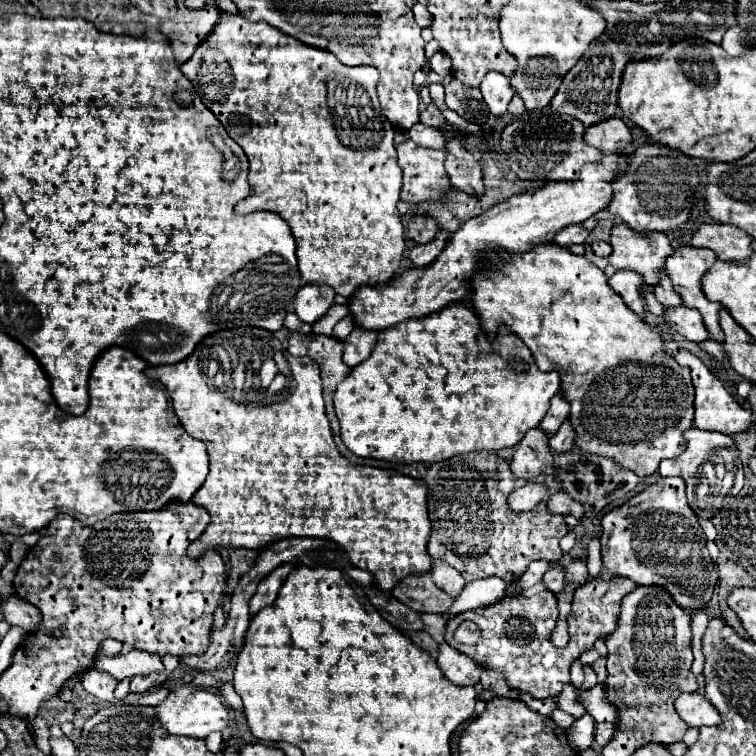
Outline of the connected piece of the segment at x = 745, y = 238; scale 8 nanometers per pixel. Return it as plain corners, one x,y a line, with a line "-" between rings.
703,224
691,234
691,246
711,248
719,260
745,262
751,250
751,236
729,224

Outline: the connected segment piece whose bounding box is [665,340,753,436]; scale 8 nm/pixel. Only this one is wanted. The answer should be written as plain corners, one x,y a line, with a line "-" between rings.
669,340
665,344
667,354
671,354
681,366
689,366
691,368
691,378
693,378
693,386
695,386
695,420
693,426
699,430
707,430
707,432
721,432
727,436
737,436
743,434
751,428
753,420
751,420
751,412
745,410
721,384
721,380
711,372
711,368
707,368
695,354
683,350
677,346
677,342

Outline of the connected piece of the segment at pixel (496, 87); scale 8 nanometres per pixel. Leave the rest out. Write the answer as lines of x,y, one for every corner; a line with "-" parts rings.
489,72
483,78
481,92
483,92
483,98
485,98
485,102
487,102
493,116
505,114
511,98
515,94
511,84
503,78
503,74
497,74
497,72

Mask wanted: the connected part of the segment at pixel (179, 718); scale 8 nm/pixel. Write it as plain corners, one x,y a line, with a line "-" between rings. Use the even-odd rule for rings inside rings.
193,684
177,686
167,696
167,700
157,706
157,716
167,732
195,738
207,738
211,732
223,732
231,724
231,712
223,704
223,696
219,692
197,688

